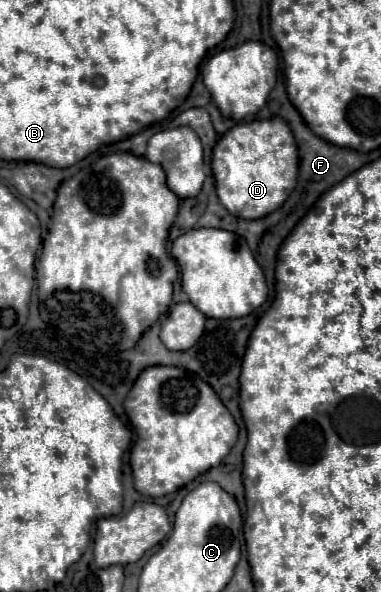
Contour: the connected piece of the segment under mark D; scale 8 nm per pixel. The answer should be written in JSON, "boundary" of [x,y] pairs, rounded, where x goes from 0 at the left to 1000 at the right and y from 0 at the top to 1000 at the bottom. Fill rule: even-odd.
{"boundary":[[[730,198],[609,215],[567,242],[567,272],[556,265],[556,292],[577,343],[614,367],[682,370],[724,356],[777,316],[782,299],[782,255],[761,215]]]}

